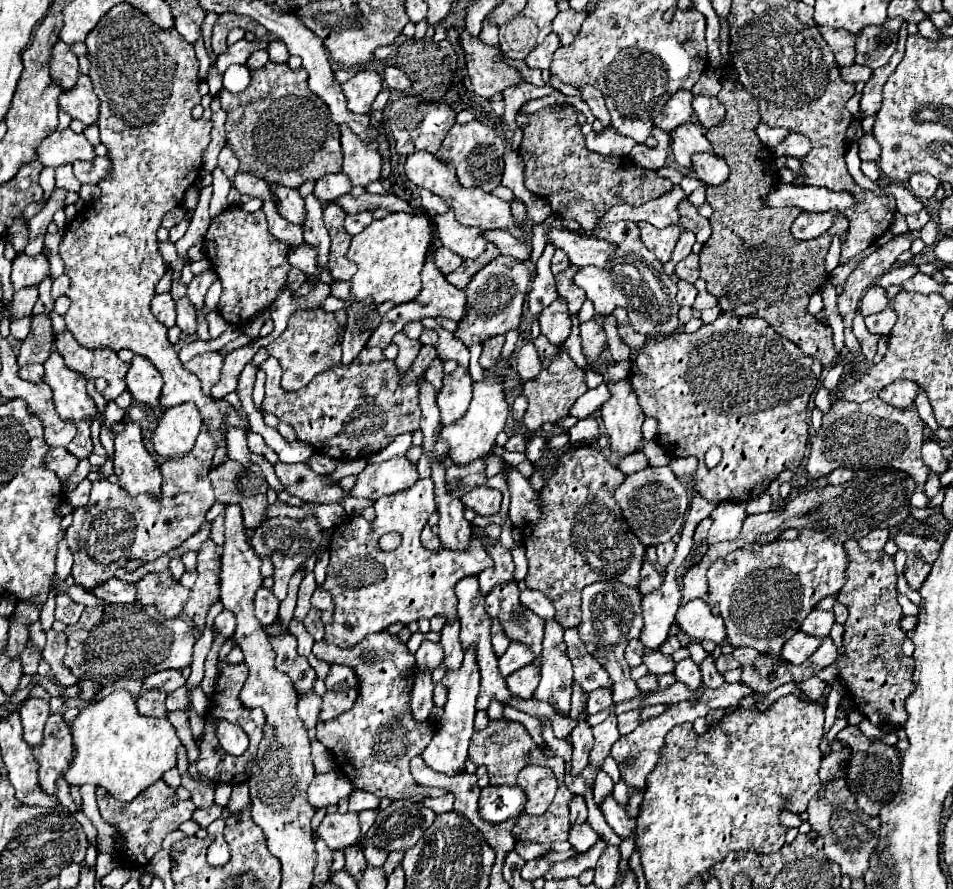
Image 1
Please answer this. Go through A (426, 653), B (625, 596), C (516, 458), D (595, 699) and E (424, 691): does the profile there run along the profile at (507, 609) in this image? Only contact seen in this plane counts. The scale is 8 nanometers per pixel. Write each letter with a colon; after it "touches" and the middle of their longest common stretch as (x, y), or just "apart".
A: apart
B: apart
C: apart
D: apart
E: apart

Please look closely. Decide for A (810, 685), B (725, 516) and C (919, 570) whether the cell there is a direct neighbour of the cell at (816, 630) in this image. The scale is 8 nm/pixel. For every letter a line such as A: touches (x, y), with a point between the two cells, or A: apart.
A: apart
B: apart
C: apart

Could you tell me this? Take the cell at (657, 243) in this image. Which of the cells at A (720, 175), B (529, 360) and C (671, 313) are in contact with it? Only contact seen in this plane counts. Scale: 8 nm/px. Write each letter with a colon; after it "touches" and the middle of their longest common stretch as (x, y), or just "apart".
A: apart
B: apart
C: touches (647, 247)

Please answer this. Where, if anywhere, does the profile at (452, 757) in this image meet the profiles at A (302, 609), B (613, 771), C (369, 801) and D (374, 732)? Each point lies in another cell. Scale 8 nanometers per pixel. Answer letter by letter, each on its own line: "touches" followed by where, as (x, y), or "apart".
A: apart
B: apart
C: apart
D: touches (431, 738)

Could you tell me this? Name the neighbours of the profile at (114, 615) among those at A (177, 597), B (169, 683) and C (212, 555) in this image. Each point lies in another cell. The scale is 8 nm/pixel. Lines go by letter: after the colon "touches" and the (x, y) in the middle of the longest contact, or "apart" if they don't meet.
A: touches (159, 612)
B: touches (161, 670)
C: touches (191, 624)

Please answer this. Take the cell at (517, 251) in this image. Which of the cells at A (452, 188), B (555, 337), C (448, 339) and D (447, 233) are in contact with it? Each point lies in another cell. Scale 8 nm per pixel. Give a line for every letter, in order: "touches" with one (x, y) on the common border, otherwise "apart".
A: touches (495, 229)
B: apart
C: apart
D: touches (484, 237)

